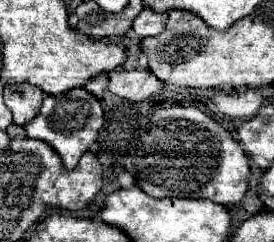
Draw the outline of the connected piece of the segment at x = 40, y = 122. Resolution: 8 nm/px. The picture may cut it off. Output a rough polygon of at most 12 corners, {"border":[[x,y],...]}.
{"border":[[84,88],[46,96],[24,128],[76,168],[104,110]]}

